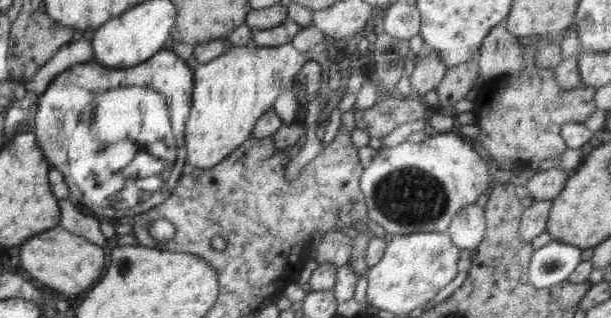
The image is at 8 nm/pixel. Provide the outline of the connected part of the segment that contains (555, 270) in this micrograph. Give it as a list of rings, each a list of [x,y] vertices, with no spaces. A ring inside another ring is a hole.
[[[552,240],[531,256],[529,280],[537,288],[547,288],[567,281],[582,262],[580,248]]]

